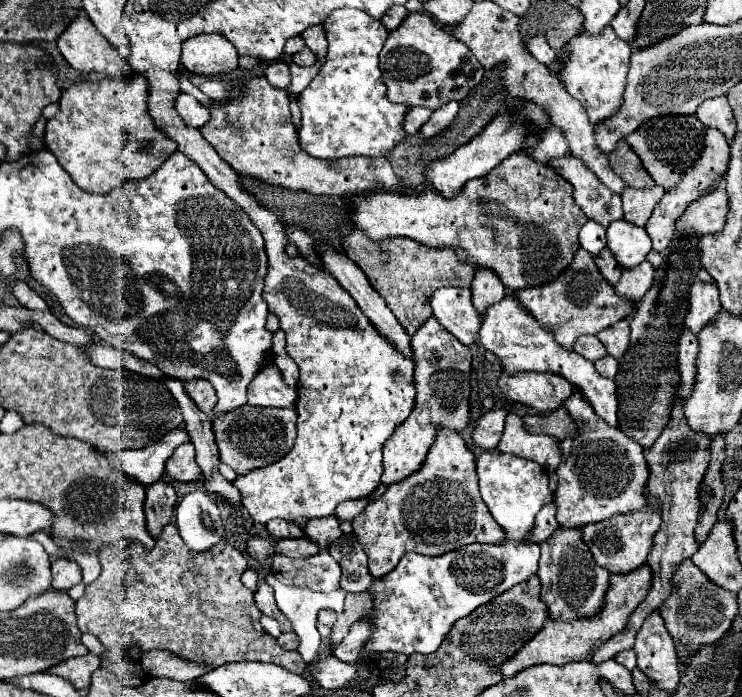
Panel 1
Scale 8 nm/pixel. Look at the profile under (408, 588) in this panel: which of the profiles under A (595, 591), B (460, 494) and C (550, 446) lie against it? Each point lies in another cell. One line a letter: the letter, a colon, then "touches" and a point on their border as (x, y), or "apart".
A: touches (539, 558)
B: touches (463, 545)
C: touches (524, 457)

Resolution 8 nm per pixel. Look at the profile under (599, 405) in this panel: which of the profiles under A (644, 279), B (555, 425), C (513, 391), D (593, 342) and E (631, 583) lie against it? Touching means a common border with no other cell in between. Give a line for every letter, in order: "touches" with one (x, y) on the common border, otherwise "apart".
A: apart
B: apart
C: touches (541, 373)
D: touches (582, 355)
E: apart

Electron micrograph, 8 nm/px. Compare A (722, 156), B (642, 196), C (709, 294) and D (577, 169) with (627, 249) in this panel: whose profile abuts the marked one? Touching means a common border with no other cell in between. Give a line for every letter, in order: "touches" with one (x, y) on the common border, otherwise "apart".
A: touches (649, 236)
B: touches (633, 223)
C: apart
D: touches (614, 221)

